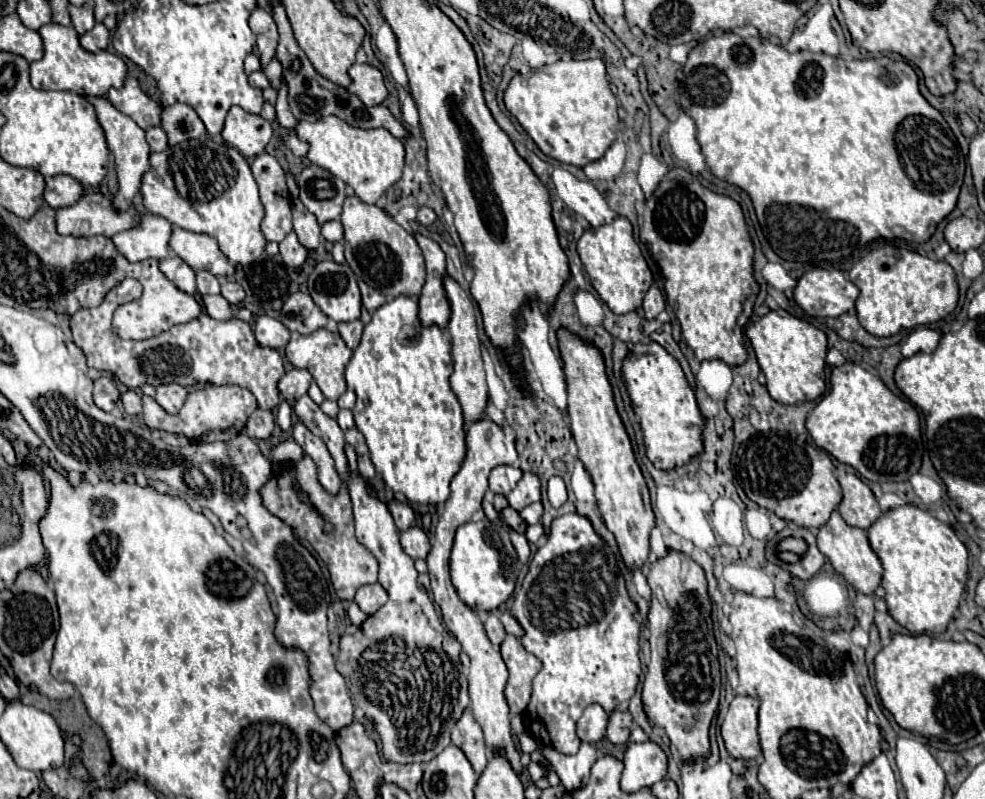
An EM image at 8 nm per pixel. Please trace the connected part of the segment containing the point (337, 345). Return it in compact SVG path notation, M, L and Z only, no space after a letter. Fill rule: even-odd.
M319 328L309 336L293 336L285 348L285 356L287 360L295 366L295 368L305 368L311 372L313 380L317 382L317 386L321 388L323 396L329 400L337 400L345 390L345 366L351 358L351 350L347 348L347 344L343 342L343 338L339 338L339 332L331 332L327 328Z

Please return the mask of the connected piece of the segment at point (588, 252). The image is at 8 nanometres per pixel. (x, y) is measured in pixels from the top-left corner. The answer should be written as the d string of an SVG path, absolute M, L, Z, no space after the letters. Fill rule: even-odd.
M617 216L613 222L601 228L589 228L577 242L577 252L589 274L593 288L599 298L611 308L613 314L629 314L639 310L643 298L653 282L653 274L641 254L639 244L633 238L631 222L623 216Z

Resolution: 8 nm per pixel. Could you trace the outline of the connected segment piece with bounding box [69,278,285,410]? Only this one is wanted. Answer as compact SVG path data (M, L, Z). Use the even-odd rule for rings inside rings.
M125 278L117 288L109 290L105 294L105 298L99 306L81 308L69 318L73 340L87 354L89 368L111 372L117 380L121 380L129 388L139 388L143 384L159 386L159 384L169 384L169 382L177 382L181 386L193 386L193 384L199 384L199 382L237 384L237 386L243 386L243 388L247 388L255 394L255 398L259 402L259 408L273 410L273 408L279 406L281 398L279 398L277 384L279 384L279 378L285 374L283 360L281 360L277 350L267 348L267 346L259 346L259 342L255 342L255 334L251 334L251 326L243 320L219 322L219 320L213 320L209 314L203 312L199 318L195 318L187 324L177 324L171 330L167 330L165 334L161 334L159 338L151 338L151 340L121 340L117 334L113 334L111 318L113 318L115 308L119 306L119 302L129 302L129 300L139 298L141 292L143 292L143 286L135 278Z

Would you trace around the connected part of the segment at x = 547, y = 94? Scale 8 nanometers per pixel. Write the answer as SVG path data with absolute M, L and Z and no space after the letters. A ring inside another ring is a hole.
M559 60L551 66L531 70L529 74L517 74L505 92L505 106L547 156L579 168L599 160L619 132L617 98L609 90L607 72L601 60Z

